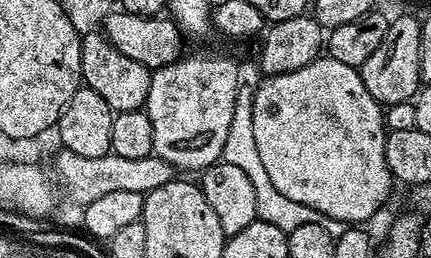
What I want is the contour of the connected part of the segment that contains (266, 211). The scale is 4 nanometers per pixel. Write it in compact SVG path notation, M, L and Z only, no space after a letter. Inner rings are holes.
M246 82L241 83L237 90L236 104L233 105L231 127L228 128L227 139L224 142L221 159L236 167L243 169L248 178L252 181L252 188L256 191L256 210L259 221L273 224L276 228L286 233L294 228L300 228L306 223L316 223L320 220L320 213L315 209L308 208L307 205L299 204L294 200L289 200L288 196L283 196L272 185L272 180L268 177L268 172L261 163L260 154L256 149L256 136L253 135L252 104L254 103L255 87Z

